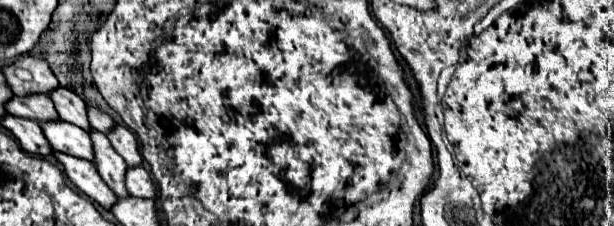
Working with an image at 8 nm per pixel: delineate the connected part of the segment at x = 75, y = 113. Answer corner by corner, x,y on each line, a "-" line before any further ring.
58,88
50,94
50,98
54,100
54,106
64,122
76,124
78,128
92,132
88,116
86,116
86,102
80,96
76,96
74,92
70,92
66,88

